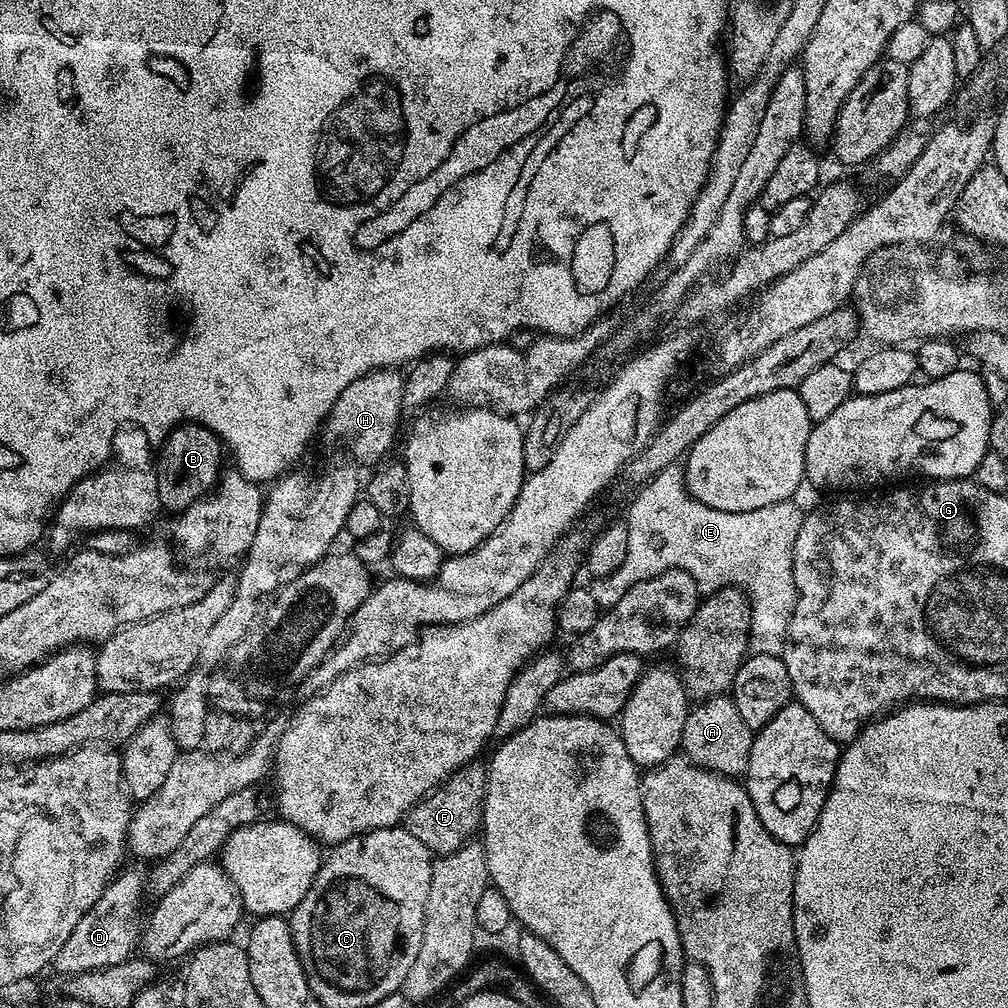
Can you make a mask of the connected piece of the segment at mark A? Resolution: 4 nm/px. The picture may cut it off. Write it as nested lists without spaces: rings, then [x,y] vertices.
[[[721,694],[710,696],[699,701],[700,705],[693,707],[686,718],[686,726],[680,735],[680,748],[683,755],[693,764],[699,764],[701,768],[708,768],[712,772],[721,772],[724,776],[740,778],[747,773],[750,762],[750,750],[754,729],[746,726],[742,714],[738,714],[738,706],[732,701],[731,695]]]

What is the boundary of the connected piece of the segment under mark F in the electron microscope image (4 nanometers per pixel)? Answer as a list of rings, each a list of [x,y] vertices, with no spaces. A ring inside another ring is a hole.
[[[473,762],[459,768],[443,784],[433,788],[418,801],[406,817],[406,827],[418,842],[422,842],[437,857],[450,854],[469,843],[481,831],[484,818],[484,799],[488,785],[488,770],[483,763]]]

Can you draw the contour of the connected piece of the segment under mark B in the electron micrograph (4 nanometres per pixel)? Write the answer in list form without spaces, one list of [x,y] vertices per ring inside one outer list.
[[[185,422],[173,428],[163,444],[159,445],[158,452],[160,457],[157,455],[154,460],[156,489],[161,509],[165,513],[168,511],[179,514],[194,502],[204,499],[215,489],[222,475],[222,467],[220,468],[222,441],[203,424]]]

